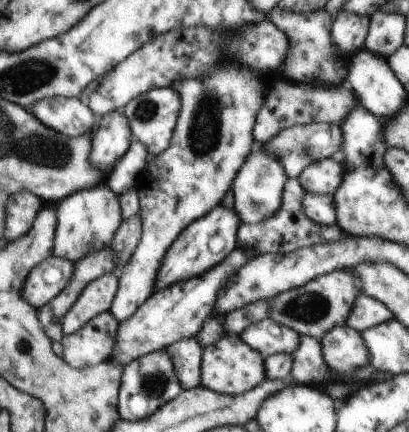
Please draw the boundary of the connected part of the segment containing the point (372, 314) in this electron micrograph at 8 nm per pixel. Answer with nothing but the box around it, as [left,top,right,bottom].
[346,294,392,332]

